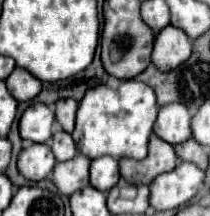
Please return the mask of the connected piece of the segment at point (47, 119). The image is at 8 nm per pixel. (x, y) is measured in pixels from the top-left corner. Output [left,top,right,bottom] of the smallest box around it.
[19,102,55,142]

